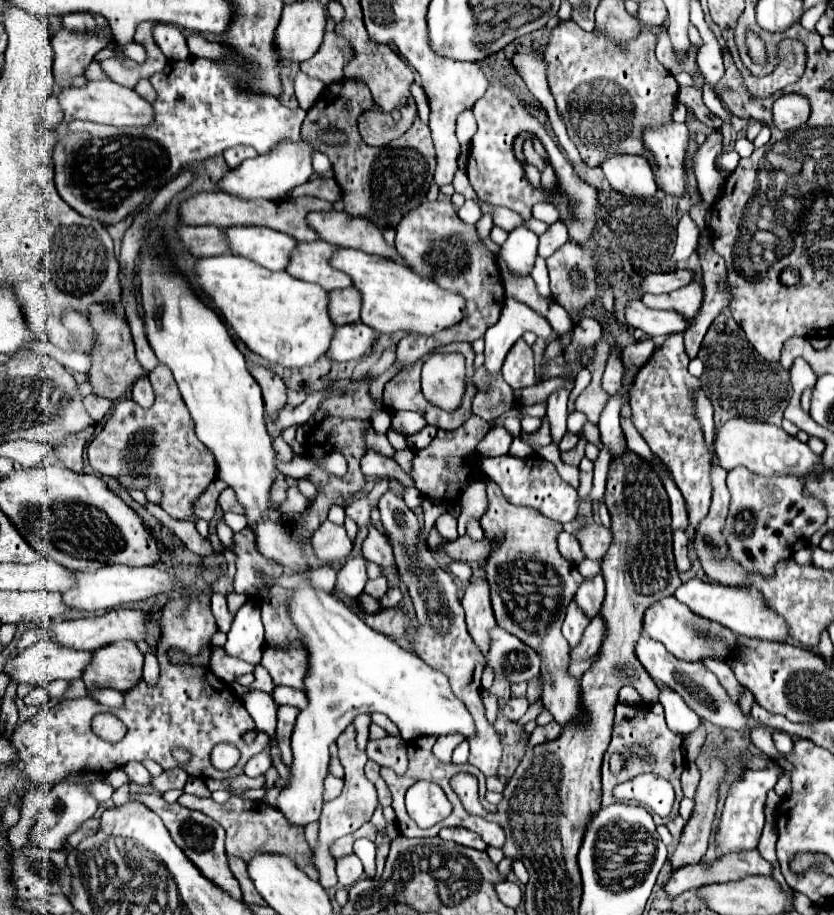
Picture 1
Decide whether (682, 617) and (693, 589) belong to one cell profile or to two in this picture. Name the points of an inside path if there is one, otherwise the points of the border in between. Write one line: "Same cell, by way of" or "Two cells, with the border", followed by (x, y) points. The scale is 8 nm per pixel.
Two cells, with the border (674, 595), (676, 600), (688, 606), (694, 614), (701, 616), (703, 619), (717, 622), (738, 635)

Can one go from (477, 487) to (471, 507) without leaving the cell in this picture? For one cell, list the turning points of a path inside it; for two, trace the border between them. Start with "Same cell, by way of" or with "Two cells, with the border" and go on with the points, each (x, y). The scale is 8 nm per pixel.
Same cell, by way of (474, 497)

